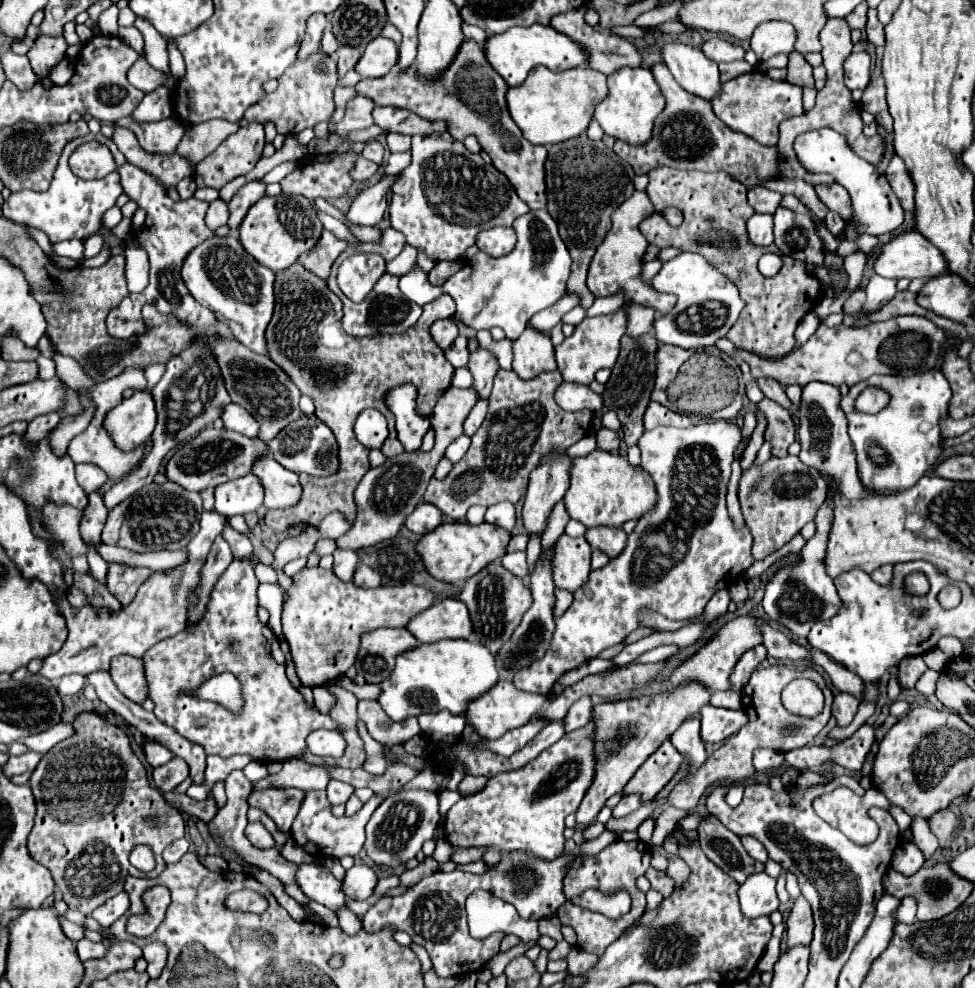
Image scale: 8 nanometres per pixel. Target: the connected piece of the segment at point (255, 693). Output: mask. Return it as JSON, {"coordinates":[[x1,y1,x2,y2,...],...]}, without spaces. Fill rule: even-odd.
{"coordinates":[[255,556,251,560,233,560,225,574,219,578,217,586,213,588,211,600,207,604,207,612,199,626,185,630,173,638,157,642,149,652,145,652,145,674,149,680,149,698,155,702,155,716,169,724,171,728,177,728,181,736,187,740,201,744,207,754,217,756,233,756,233,754,251,754,255,760,269,764,269,762,283,762,289,758,295,758,307,744,305,738,309,732,317,728,329,728,337,730,337,724,331,720,331,716,321,714,317,708,309,708,303,700,303,696,291,686,291,682,285,676,285,656,279,648,277,636,257,618,257,578,253,572,255,562,259,562],[221,672,233,672,241,684,243,684,243,696,245,696,245,708,239,716,233,716,223,706,215,702,203,702,189,696,183,696,183,688,199,688,207,678,221,674]]}

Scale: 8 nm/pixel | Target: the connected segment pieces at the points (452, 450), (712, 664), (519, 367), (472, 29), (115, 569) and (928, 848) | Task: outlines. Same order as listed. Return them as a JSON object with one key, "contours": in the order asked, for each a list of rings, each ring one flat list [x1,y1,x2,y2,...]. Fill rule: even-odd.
{"contours":[[[461,434,459,438,455,438,455,440,447,446,445,456,447,456,451,462,457,462,457,460,467,452,469,444,471,444,471,438,469,438,469,436,465,436,465,434]],[[737,616,735,620,727,622,713,638,709,644,705,644,697,654,693,654,687,662,683,662,669,678,669,686,671,688,677,688,685,682,699,682,703,684,709,692,715,692,715,690,729,690,731,684,729,684,729,676,733,674,733,668,735,664,739,662,739,658,749,650,749,648,755,648,763,642,763,636,761,636,761,626,765,624,763,618,757,618,757,616]],[[527,328,515,342,513,342,513,372,521,376,521,380,531,380,541,372,557,370,553,344,549,336]],[[467,23,462,24,462,31,467,39,473,39,479,44,483,44,489,37,483,29]],[[111,564,109,566,109,572,107,572,107,586,109,586,109,592,123,604,127,606,139,586,151,576,153,572,149,568,123,568,121,564]],[[913,818,913,826,911,826,911,830,913,830,913,838,915,838,915,844,919,844,925,852,925,856,927,858,931,858,933,856,933,852,939,848,939,844,937,844,937,838,933,836,933,832,929,830,929,826,927,826,927,820,917,820,917,818]]]}

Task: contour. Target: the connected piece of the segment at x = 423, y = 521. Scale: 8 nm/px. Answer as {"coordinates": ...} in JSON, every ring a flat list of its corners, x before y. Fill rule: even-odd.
{"coordinates":[[421,502,417,504,417,508,413,510,413,514,407,516,407,522,405,526,413,532,413,534,427,534,431,530,435,530,439,524,441,524,441,510,433,504,427,504,427,502]]}

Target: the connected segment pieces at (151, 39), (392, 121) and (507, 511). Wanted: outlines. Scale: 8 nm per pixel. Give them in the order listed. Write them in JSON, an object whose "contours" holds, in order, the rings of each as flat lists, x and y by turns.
{"contours":[[[137,18,135,26,141,30,141,34,145,38,145,56,147,56,147,62,153,68,157,68,157,70,165,72,167,76,171,76,171,72,169,72,169,58,167,58,167,40,161,38,157,34,157,30,153,30,153,26,147,20]],[[375,106,373,120,385,132,399,132,399,134,409,134,409,136,447,130,445,122,421,120,421,116,403,108,393,108,393,106]],[[501,502,501,504,495,504,495,506,487,508,485,522,497,524,497,526,511,532,513,526,515,526,515,506,509,504,509,502]]]}

